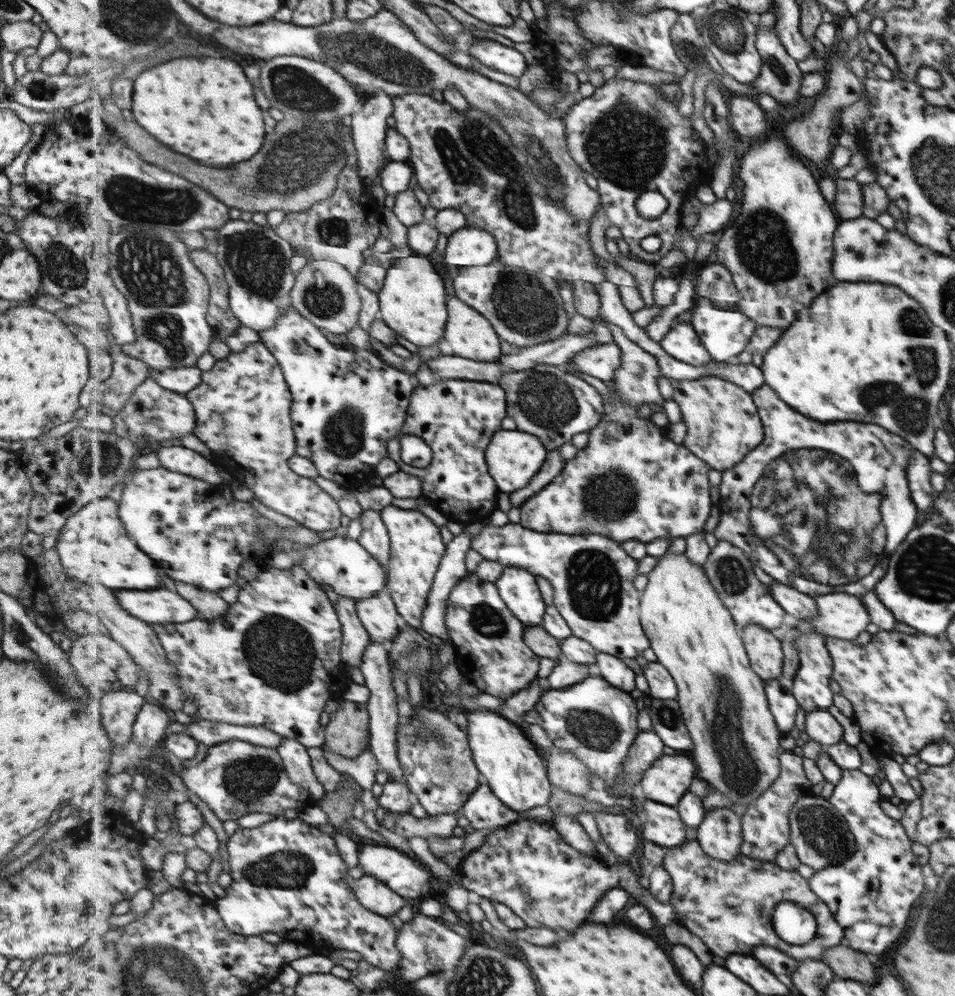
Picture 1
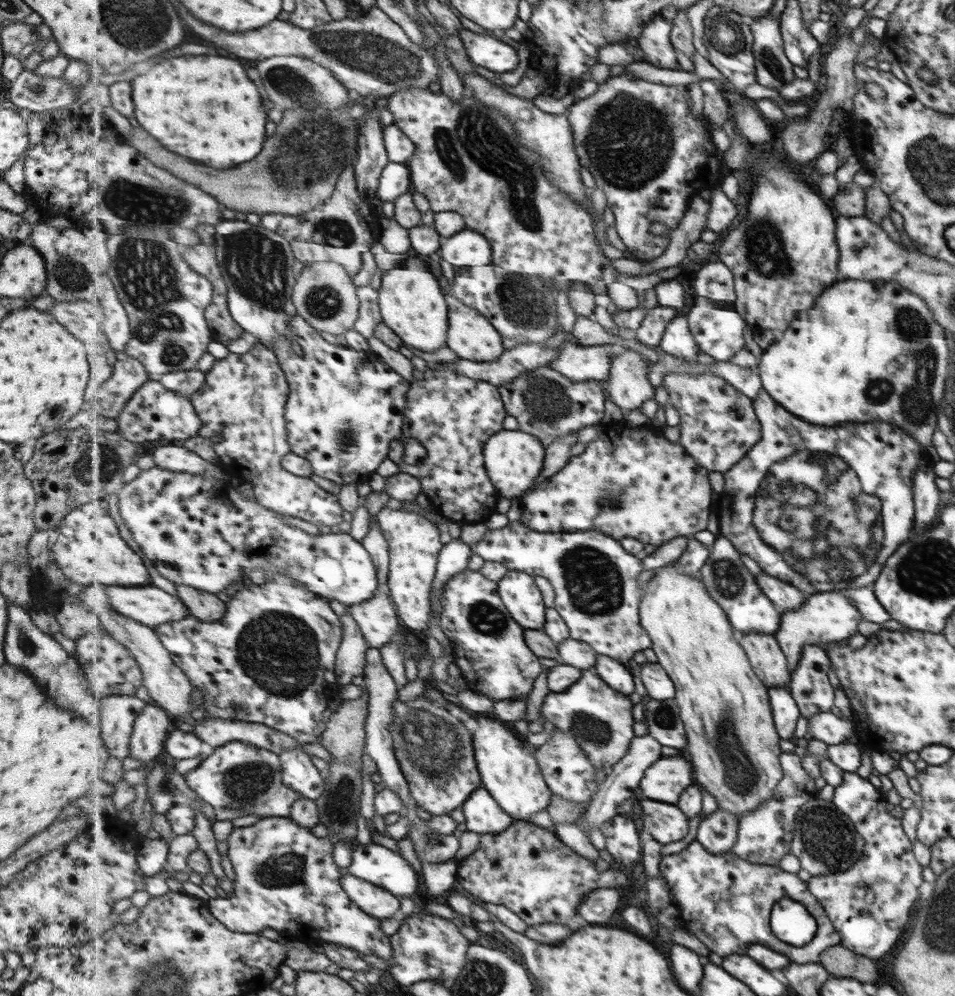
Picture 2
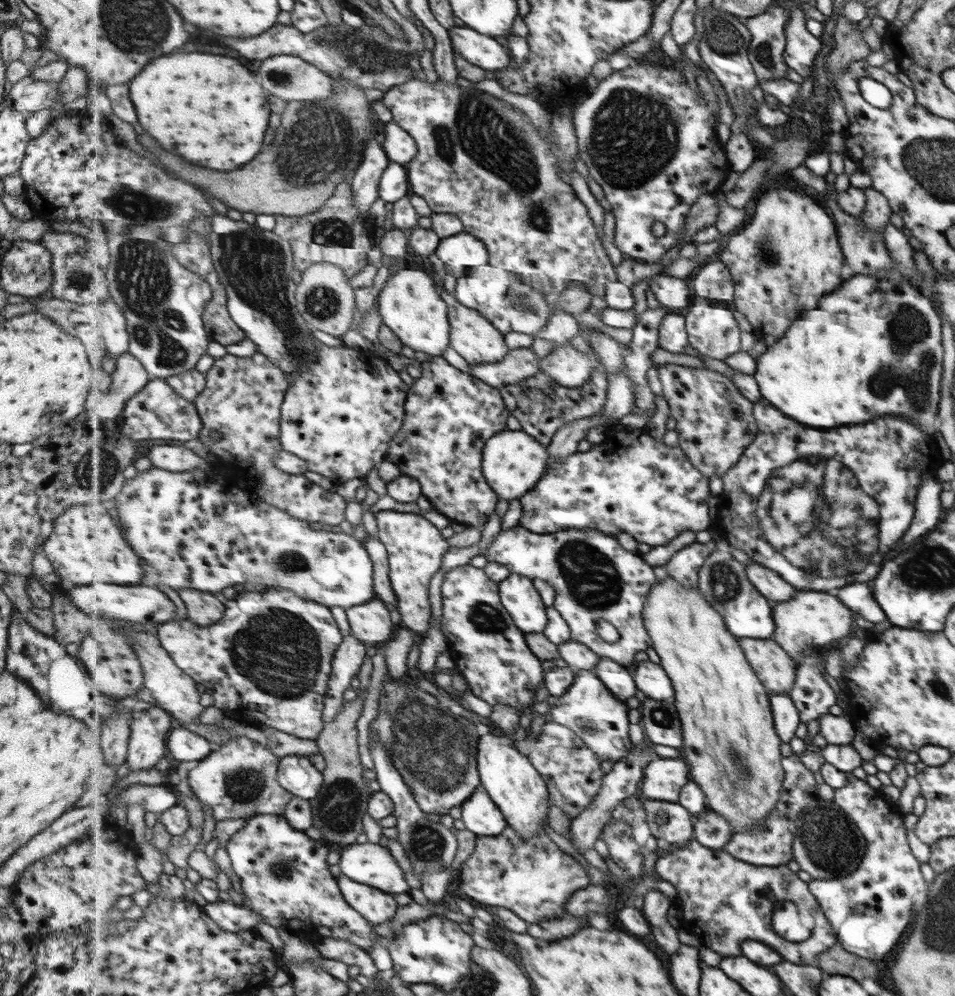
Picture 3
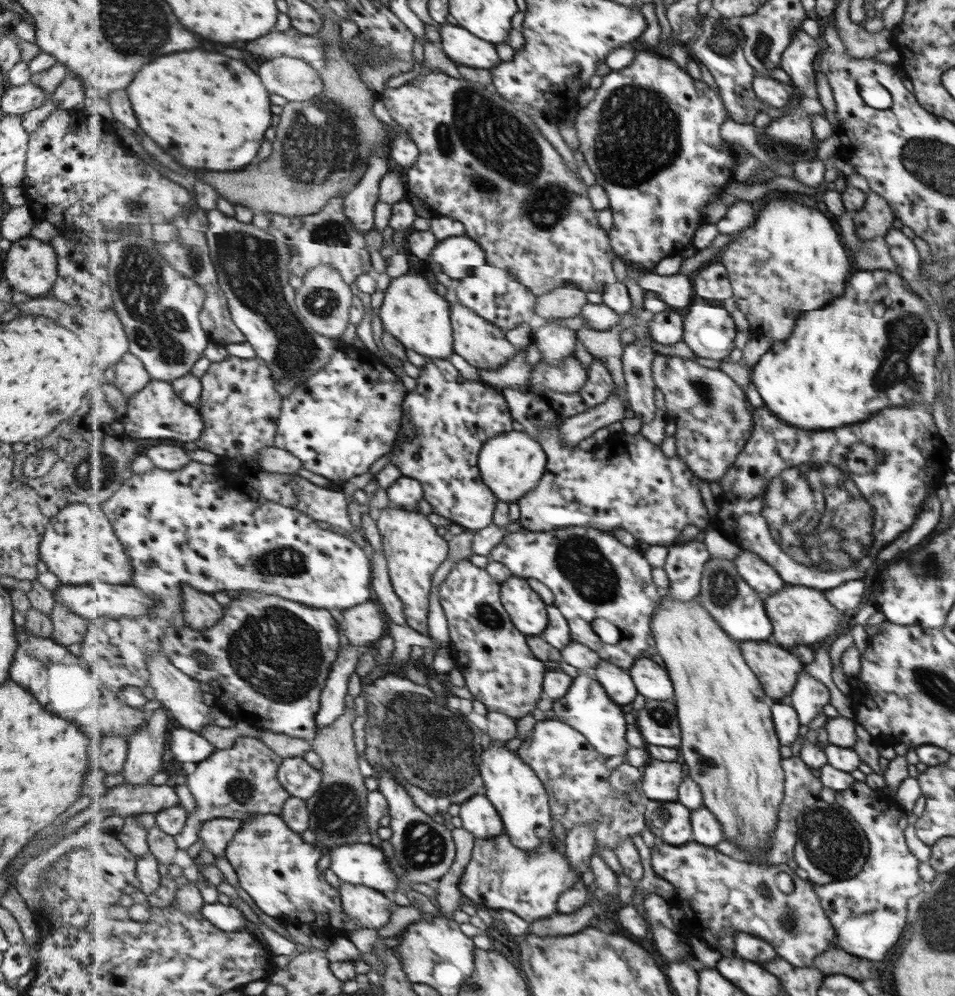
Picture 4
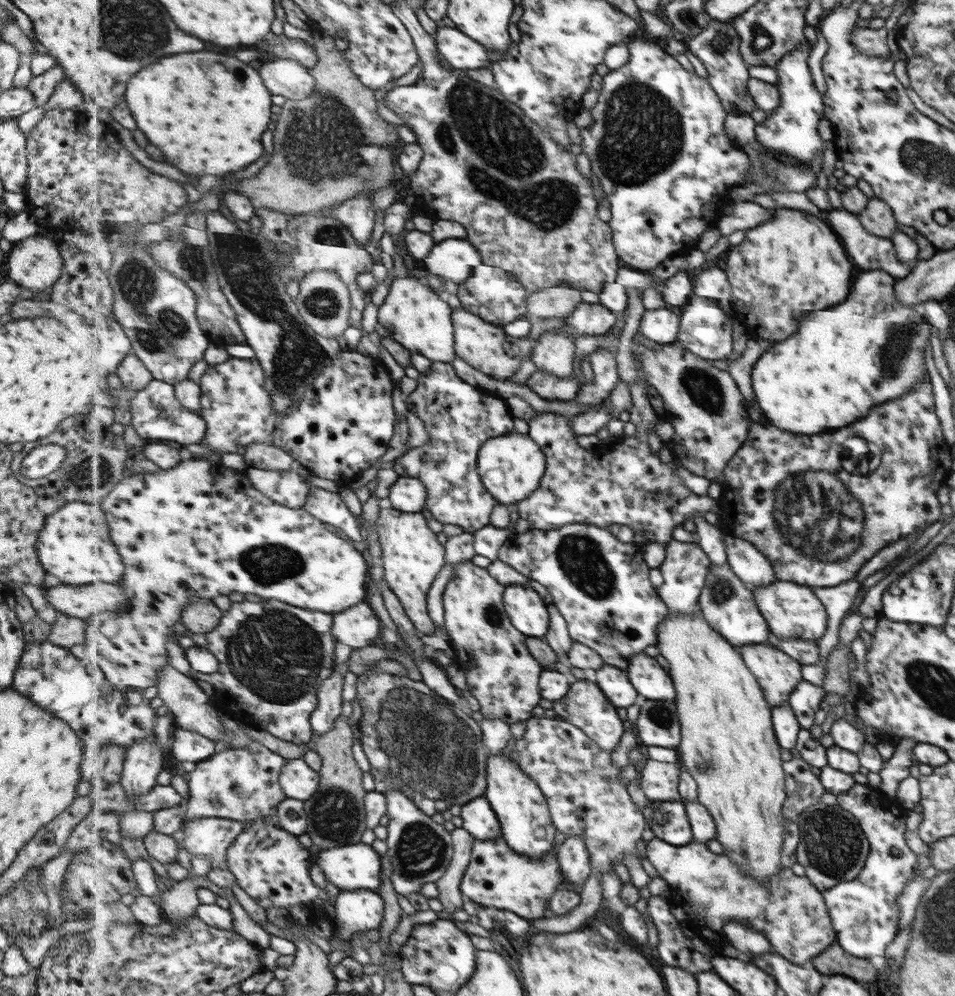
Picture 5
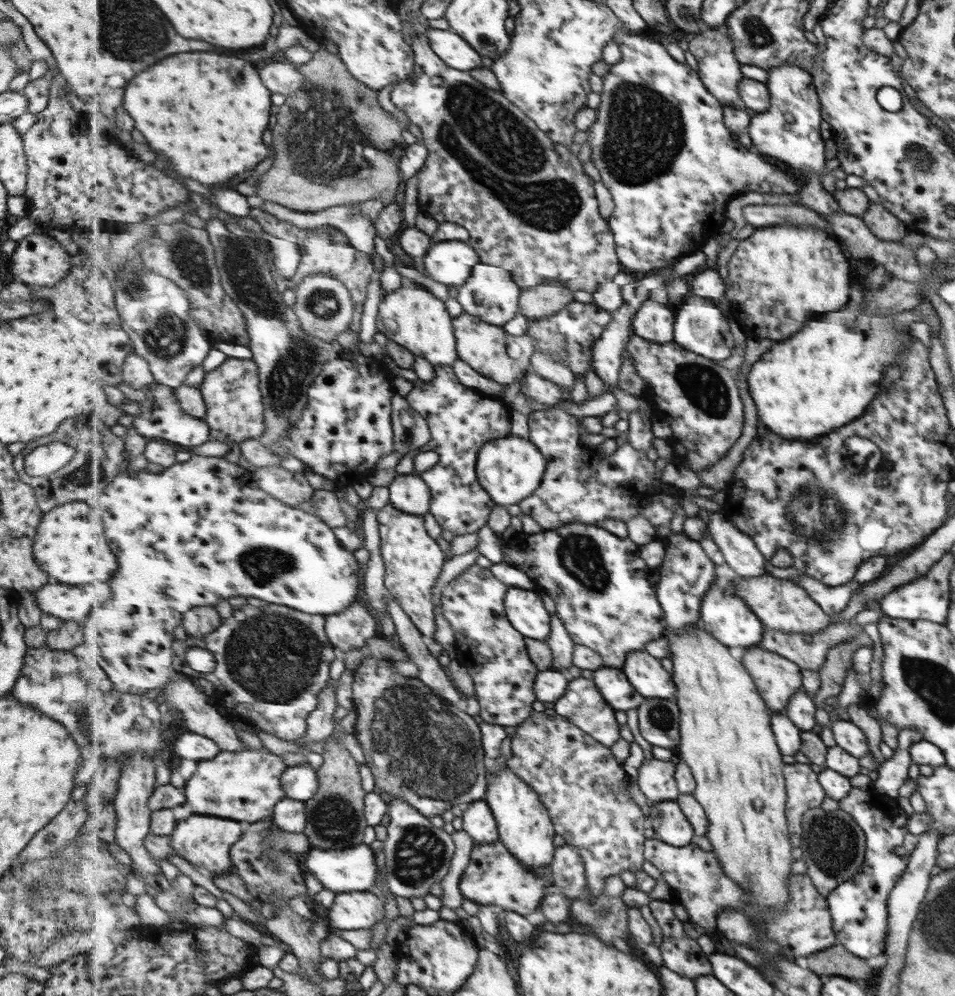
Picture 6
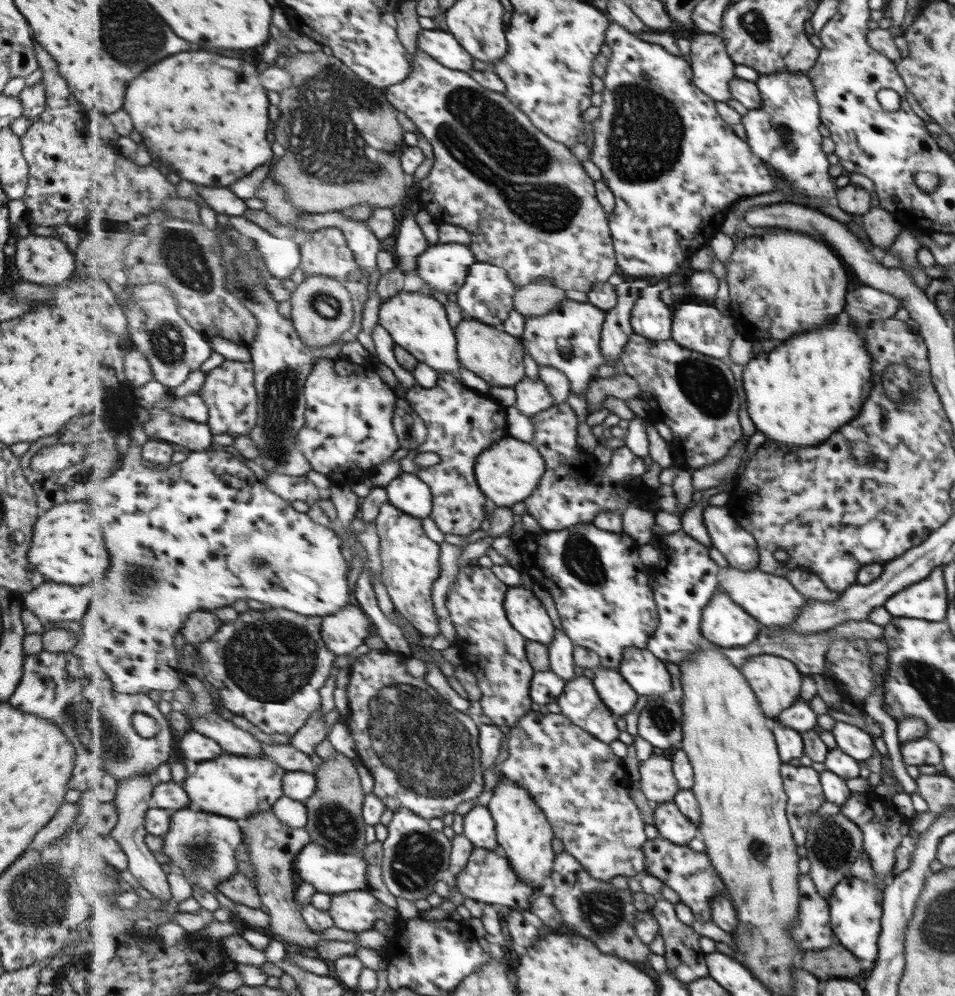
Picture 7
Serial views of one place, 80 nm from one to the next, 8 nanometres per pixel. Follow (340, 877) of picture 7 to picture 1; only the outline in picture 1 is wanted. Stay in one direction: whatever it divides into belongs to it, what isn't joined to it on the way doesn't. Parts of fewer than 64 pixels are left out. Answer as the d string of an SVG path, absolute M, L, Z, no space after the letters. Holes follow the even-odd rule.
M365 844L360 846L360 850L359 866L363 869L363 876L374 876L410 901L425 898L425 894L431 894L431 890L433 890L433 882L431 882L433 874L424 864L417 862L417 859L409 858L409 855L405 856L403 852L394 847L389 847L387 844Z

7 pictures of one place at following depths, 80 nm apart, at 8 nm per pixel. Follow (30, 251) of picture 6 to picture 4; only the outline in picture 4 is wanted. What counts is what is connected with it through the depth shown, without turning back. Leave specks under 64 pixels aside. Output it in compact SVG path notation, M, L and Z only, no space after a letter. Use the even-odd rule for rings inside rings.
M30 237L15 240L7 250L3 276L13 290L39 297L56 279L56 254L48 242Z

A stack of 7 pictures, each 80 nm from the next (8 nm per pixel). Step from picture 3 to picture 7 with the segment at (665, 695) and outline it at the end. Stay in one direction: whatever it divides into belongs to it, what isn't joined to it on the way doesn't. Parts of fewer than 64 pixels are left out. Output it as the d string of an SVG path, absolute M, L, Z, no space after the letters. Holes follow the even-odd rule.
M630 647L623 653L619 672L640 695L663 696L673 690L673 676L665 663L648 648Z

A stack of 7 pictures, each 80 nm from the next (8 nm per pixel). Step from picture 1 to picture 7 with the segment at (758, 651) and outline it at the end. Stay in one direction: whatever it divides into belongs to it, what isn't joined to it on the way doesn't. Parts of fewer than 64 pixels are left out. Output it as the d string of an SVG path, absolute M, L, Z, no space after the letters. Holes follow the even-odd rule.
M759 654L750 657L741 668L743 676L747 678L751 688L754 688L756 699L761 704L763 716L775 719L787 708L791 707L799 694L799 672L789 660L771 654Z

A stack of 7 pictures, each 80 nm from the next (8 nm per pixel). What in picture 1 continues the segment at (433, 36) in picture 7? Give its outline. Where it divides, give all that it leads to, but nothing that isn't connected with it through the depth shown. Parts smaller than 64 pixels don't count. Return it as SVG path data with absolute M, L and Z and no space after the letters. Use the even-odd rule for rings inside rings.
M476 39L466 49L471 56L491 69L521 78L527 72L525 56L513 47L488 39Z

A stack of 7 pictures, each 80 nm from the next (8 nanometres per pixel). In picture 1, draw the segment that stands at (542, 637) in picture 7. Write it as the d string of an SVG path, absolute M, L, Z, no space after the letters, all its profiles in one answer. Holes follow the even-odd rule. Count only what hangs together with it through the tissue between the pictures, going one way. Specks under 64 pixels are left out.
M509 565L494 583L498 585L507 606L527 628L543 624L548 604L534 573L526 568Z

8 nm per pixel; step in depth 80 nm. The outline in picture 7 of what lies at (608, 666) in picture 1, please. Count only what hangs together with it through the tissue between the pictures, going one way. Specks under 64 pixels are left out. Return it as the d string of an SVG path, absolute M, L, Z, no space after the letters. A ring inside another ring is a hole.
M604 667L597 668L593 680L607 708L616 717L624 717L637 706L640 694L631 687L619 670L615 672Z

